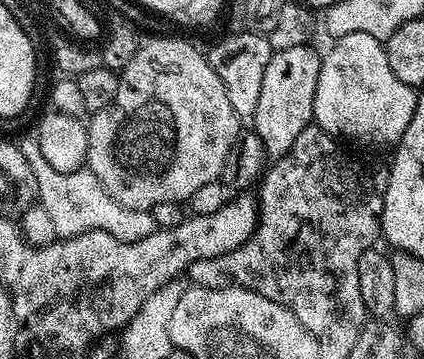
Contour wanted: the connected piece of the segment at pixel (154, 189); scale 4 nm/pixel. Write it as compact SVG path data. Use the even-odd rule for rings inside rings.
M156 37L153 41L145 40L140 49L130 59L130 63L119 74L120 86L118 95L114 95L114 103L102 111L91 114L87 122L88 127L88 163L87 168L91 169L95 180L100 182L110 196L123 207L149 210L156 203L181 201L187 203L190 195L198 191L205 183L221 180L223 164L226 163L227 155L231 148L237 143L242 133L242 121L237 117L234 107L230 107L230 99L226 99L226 87L222 87L222 79L210 67L207 56L203 52L199 53L188 41L183 41L180 37Z

